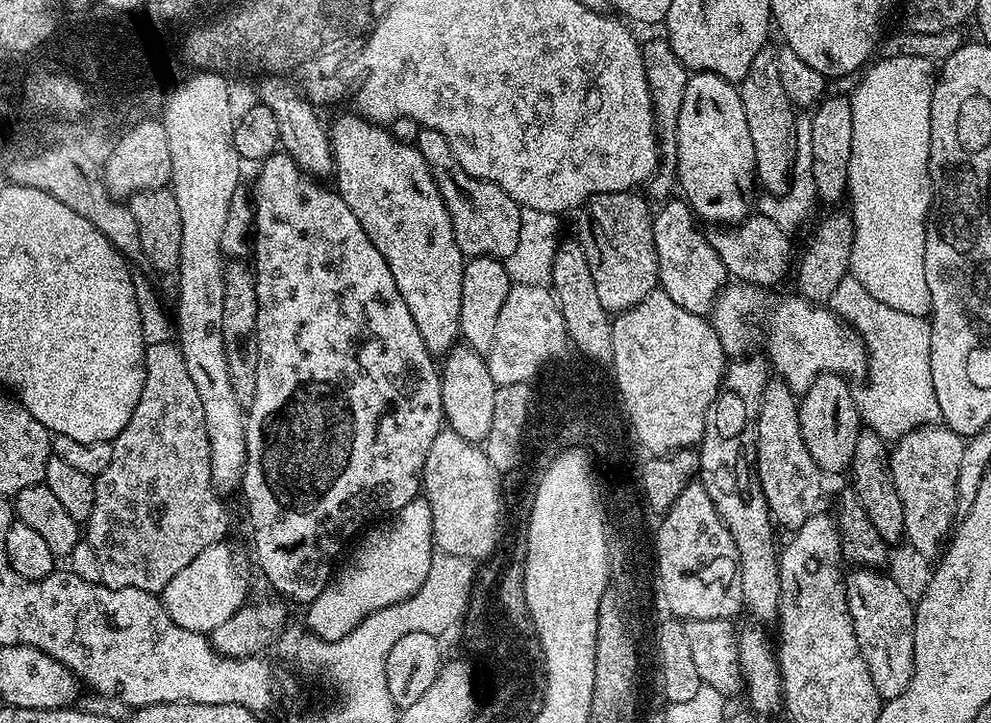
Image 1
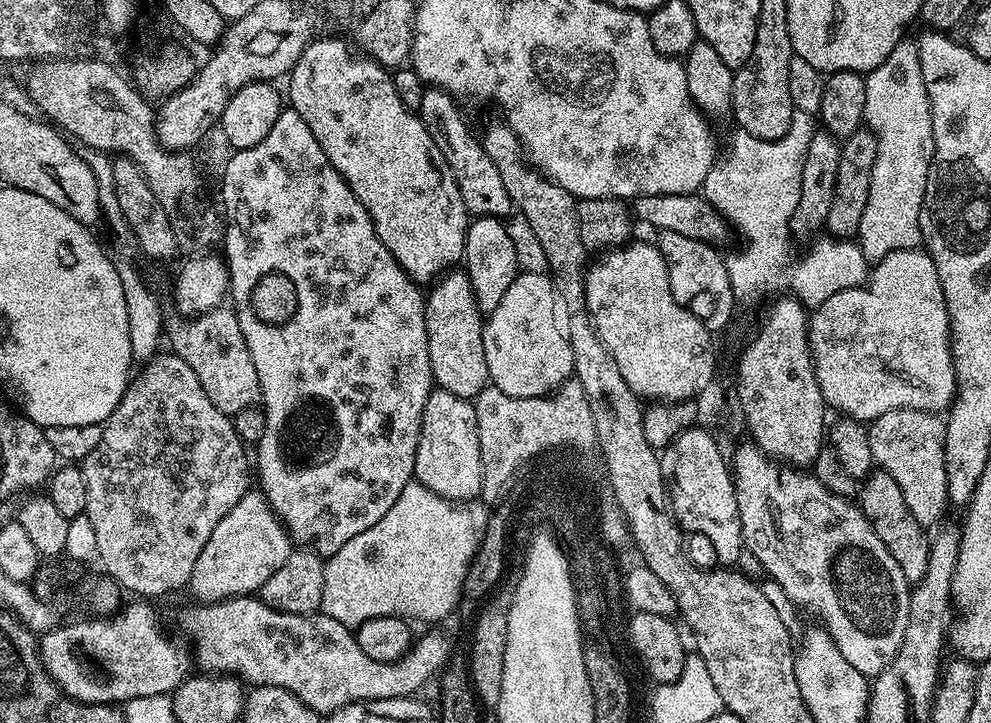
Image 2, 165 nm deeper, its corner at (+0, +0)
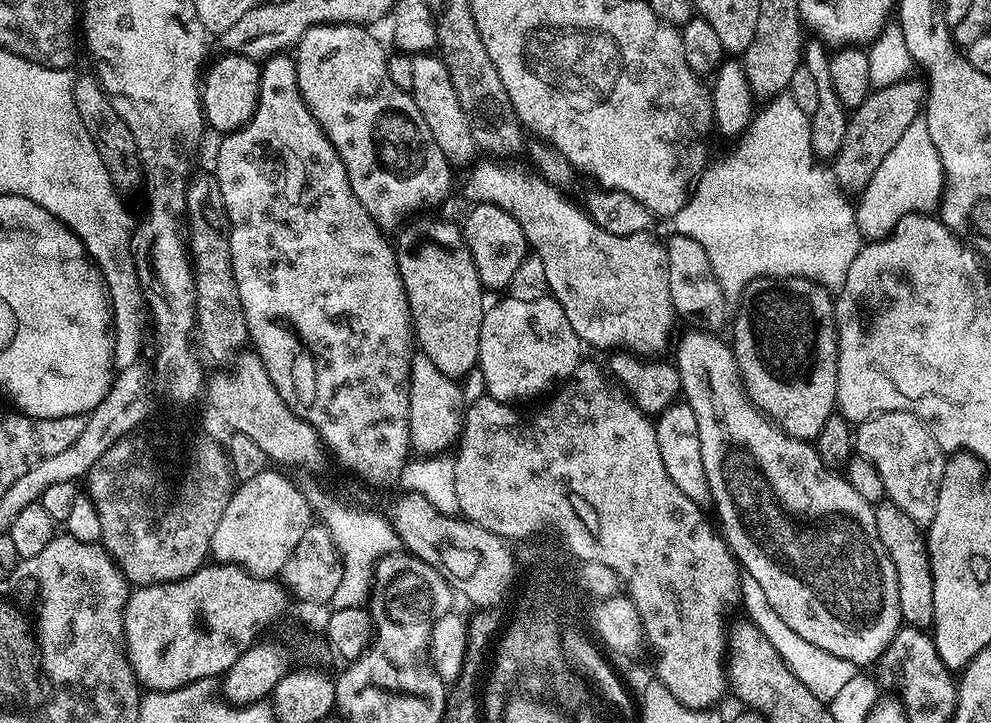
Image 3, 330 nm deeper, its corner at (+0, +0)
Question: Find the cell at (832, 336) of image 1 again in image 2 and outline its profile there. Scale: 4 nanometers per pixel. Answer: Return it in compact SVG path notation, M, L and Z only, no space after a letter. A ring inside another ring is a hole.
M917 246L886 254L886 258L879 261L869 271L868 279L863 286L842 290L838 294L834 294L834 298L826 298L826 302L822 302L822 306L811 313L808 322L808 349L812 351L812 365L816 371L818 386L822 390L825 405L829 409L841 408L844 411L841 413L849 420L871 422L882 414L886 414L886 410L895 408L913 408L940 414L951 409L952 401L956 399L956 371L952 361L952 332L948 328L946 298L942 294L942 282L938 278L938 270L923 247Z

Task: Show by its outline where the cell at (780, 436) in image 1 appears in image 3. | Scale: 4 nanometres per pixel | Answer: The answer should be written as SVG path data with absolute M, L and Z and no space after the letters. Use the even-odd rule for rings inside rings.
M763 276L750 282L740 296L734 308L731 332L730 347L736 353L740 379L744 381L744 390L753 404L788 436L815 441L826 418L830 418L836 408L838 338L833 293L806 278Z

